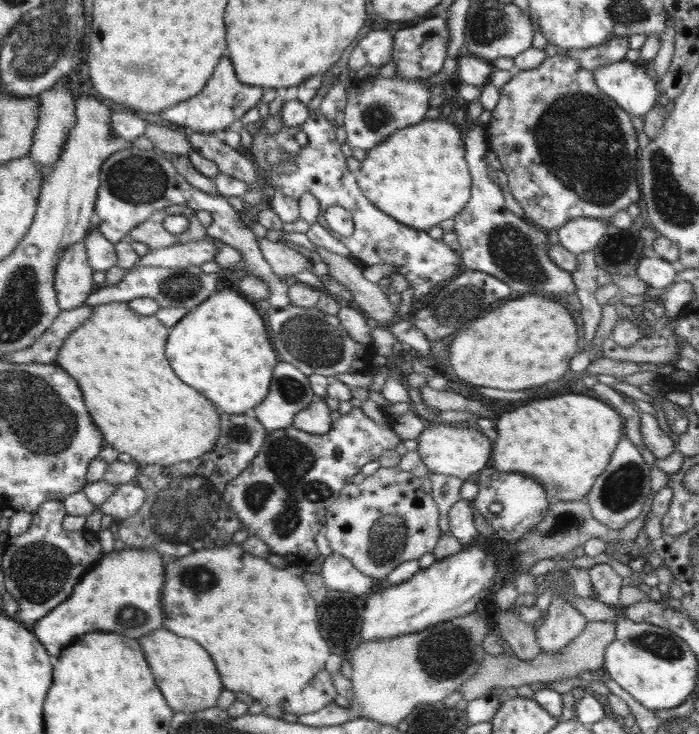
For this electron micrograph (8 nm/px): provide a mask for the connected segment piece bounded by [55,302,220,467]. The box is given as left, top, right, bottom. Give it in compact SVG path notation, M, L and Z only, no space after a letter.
M127 302L102 303L92 308L92 313L90 313L88 320L84 321L76 330L69 333L69 336L62 344L62 348L57 352L57 358L55 359L55 365L64 368L80 384L86 410L92 416L92 420L96 422L96 426L98 426L100 432L103 434L104 440L106 440L106 444L109 444L110 447L120 452L130 454L140 467L148 464L156 464L158 466L168 464L170 466L170 464L176 464L176 462L193 460L210 451L216 445L218 437L220 437L220 414L216 412L216 408L204 396L200 396L198 392L194 392L192 388L188 388L180 378L176 378L176 374L168 366L168 360L166 360L166 354L164 354L164 346L166 346L168 334L170 334L170 330L156 318L156 315L144 316L138 314L128 306Z

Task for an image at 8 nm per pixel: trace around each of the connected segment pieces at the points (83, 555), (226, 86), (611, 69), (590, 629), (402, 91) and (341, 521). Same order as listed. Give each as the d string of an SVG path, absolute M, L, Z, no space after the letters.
M47 500L32 513L30 526L3 547L1 570L6 592L16 600L18 611L12 618L23 625L38 622L72 594L76 583L100 561L104 552L98 533L86 528L68 531L62 527L67 512L63 501Z
M222 58L206 86L196 96L166 108L159 116L162 116L162 120L168 125L177 129L185 127L194 132L213 134L217 130L228 129L232 122L239 120L250 108L261 104L262 92L262 87L250 86L236 80L230 60Z
M624 59L598 67L593 76L597 87L631 116L643 117L658 104L657 79L646 65Z
M590 621L584 630L574 640L571 640L566 647L558 650L558 653L541 652L532 660L522 660L506 655L490 655L486 653L480 661L480 667L476 673L468 678L466 682L458 687L458 692L466 702L490 695L494 688L518 687L524 684L532 685L538 683L554 683L564 678L574 678L590 670L592 672L602 669L605 655L605 648L615 639L616 626L612 622Z
M374 77L370 88L360 88L355 82L346 84L346 110L344 128L351 148L370 151L381 144L392 132L423 121L430 108L430 86L426 80L416 78Z
M381 467L360 484L348 482L343 485L324 516L324 533L333 553L346 557L356 569L378 582L387 578L398 564L418 560L422 555L430 554L434 550L441 534L438 520L438 505L432 495L422 490L422 481L418 476L398 467Z

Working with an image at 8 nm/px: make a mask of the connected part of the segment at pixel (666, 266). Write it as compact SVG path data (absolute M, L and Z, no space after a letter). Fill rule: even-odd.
M645 257L640 260L637 275L654 288L666 289L678 280L679 268L664 258Z

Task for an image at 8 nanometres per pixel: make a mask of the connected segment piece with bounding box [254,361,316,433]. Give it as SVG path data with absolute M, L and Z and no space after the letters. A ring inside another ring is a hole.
M278 361L270 394L254 408L258 422L267 433L292 426L294 415L316 400L306 377L296 366Z

